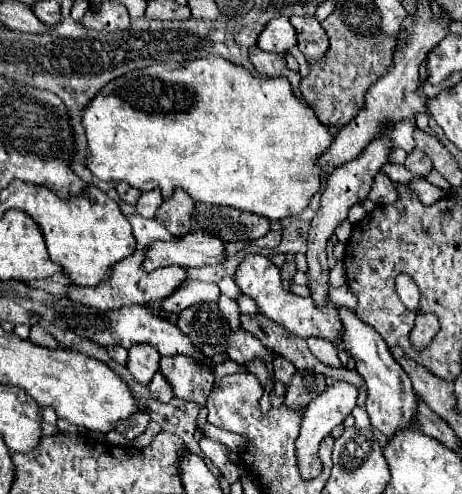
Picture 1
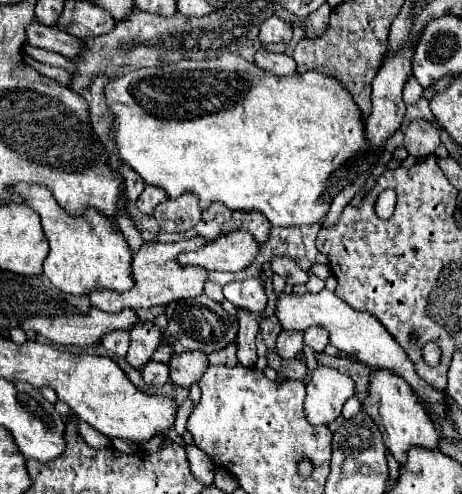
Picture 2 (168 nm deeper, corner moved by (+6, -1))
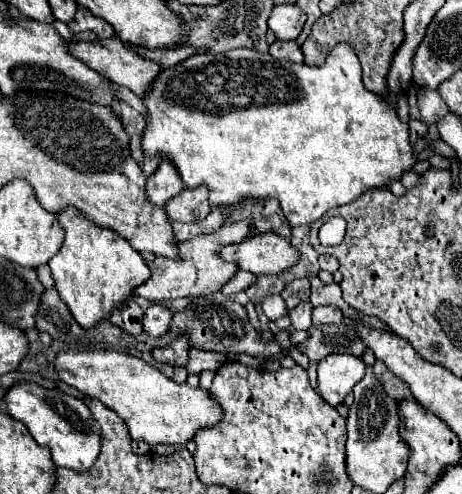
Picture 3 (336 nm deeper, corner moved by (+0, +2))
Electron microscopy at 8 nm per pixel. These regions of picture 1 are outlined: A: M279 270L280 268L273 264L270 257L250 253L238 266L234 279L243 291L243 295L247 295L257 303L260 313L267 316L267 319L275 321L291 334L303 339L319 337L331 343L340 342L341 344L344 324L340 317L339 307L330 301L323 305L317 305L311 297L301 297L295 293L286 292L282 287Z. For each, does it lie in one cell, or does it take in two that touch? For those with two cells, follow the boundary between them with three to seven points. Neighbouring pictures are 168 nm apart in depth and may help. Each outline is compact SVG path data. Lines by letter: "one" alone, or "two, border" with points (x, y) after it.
A: one

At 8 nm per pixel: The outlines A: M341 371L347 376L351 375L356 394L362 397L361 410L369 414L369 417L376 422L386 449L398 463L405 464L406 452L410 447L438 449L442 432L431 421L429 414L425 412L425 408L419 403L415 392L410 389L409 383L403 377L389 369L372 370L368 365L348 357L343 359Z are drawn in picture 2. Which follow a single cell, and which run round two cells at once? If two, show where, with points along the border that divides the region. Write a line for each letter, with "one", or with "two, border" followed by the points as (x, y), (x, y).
A: two, border (372, 370), (369, 373), (367, 391), (362, 398)

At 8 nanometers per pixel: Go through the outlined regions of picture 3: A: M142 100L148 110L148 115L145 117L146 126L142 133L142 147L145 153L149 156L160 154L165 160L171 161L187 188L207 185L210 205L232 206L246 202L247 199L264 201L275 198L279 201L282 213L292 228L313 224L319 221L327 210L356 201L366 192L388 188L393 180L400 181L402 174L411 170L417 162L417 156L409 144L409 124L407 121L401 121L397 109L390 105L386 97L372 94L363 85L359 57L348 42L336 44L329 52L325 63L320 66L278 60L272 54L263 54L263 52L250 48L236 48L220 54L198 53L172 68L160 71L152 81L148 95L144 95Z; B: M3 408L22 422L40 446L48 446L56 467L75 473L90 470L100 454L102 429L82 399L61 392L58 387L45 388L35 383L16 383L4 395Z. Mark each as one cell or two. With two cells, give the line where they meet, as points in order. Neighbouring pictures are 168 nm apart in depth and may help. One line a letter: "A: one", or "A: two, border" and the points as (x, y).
A: one
B: one

